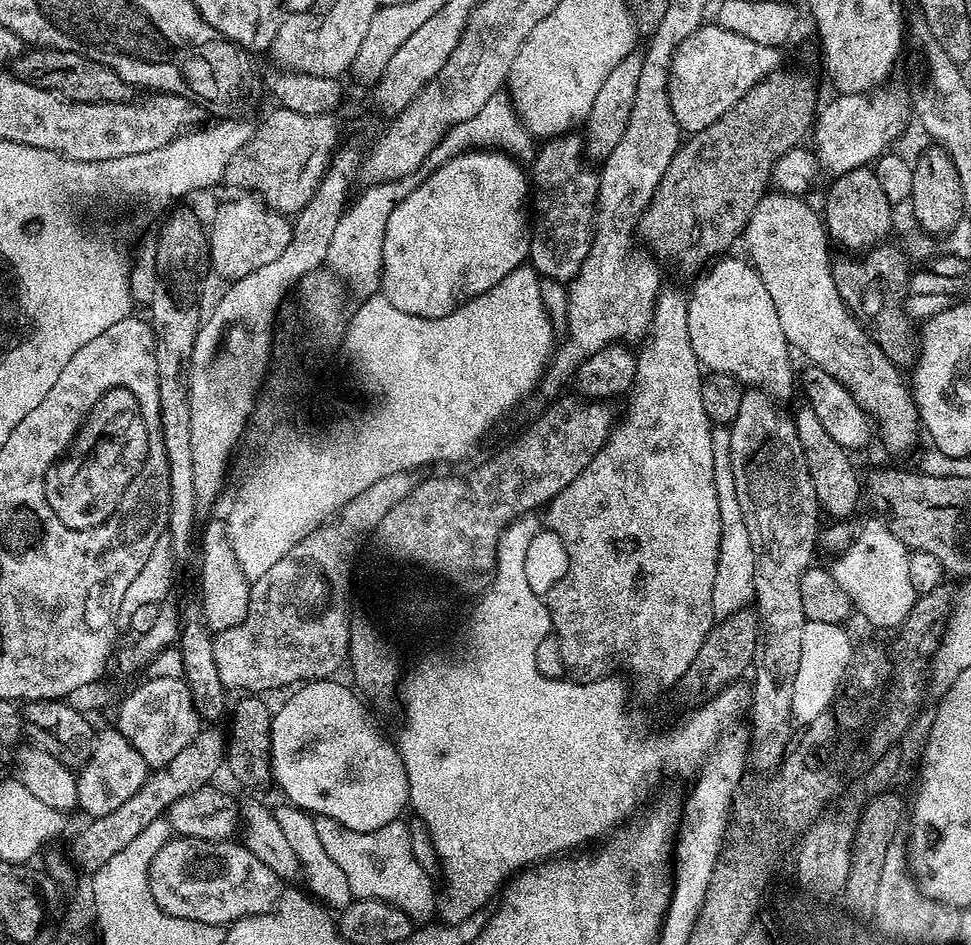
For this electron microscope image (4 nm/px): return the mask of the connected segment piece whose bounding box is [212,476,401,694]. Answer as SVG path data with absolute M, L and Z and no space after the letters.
M393 476L372 483L344 504L332 520L312 531L307 540L298 542L285 556L278 558L266 574L251 581L248 616L212 636L214 666L218 666L218 678L222 678L225 689L237 688L240 694L265 694L271 688L291 689L301 682L323 680L341 671L340 656L346 654L350 631L348 587L354 579L354 557L358 552L354 537L366 526L380 524L401 493L398 481Z

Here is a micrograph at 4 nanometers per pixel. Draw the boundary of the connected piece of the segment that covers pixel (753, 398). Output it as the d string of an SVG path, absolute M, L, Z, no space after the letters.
M764 390L745 391L738 414L732 420L730 438L730 462L734 470L734 490L738 494L738 506L754 550L754 582L756 588L755 607L760 617L760 640L752 659L756 681L750 684L750 712L756 715L756 732L764 736L752 748L753 765L760 768L775 755L783 755L790 739L790 726L784 720L788 705L789 685L793 672L802 662L802 634L804 633L804 611L802 610L802 574L813 567L812 555L818 551L818 527L816 519L822 509L815 496L814 482L806 464L806 457L795 429L793 417L780 409L781 405Z

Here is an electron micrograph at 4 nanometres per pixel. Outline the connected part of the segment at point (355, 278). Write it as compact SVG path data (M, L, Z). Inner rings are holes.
M385 182L365 187L360 197L353 199L350 206L345 207L340 215L338 226L334 229L334 242L330 242L330 250L326 261L327 267L341 281L349 280L356 288L377 287L378 277L384 267L382 250L386 222L390 214L394 214L394 206L405 196L405 185L400 182ZM344 279L344 280L343 280Z

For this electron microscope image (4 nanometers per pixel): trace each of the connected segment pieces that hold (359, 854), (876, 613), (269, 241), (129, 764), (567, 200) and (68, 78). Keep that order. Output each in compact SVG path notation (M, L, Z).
M400 822L388 824L370 833L358 833L346 829L344 840L340 840L340 848L344 848L344 844L352 844L356 852L348 852L348 856L340 860L340 864L344 864L342 874L346 874L350 882L353 897L361 900L384 900L402 909L413 922L428 922L431 921L428 919L433 919L434 916L434 886L432 888L432 880L428 877L427 870L412 857L412 848L404 837L404 828L401 824Z
M879 518L868 520L864 529L855 533L854 539L845 550L841 551L836 559L836 579L855 596L864 612L868 612L869 619L876 620L877 624L894 624L904 621L914 607L918 594L910 582L910 566L908 565L909 549L905 548L899 538L888 528L888 525Z
M244 192L224 203L214 214L214 220L208 228L208 257L210 268L219 279L229 282L240 280L246 273L253 273L261 266L266 266L271 257L282 254L290 244L292 223L283 214L267 207L264 200L252 192Z
M109 726L95 737L95 744L89 760L79 769L76 778L76 799L79 811L85 812L85 817L95 818L114 814L122 802L127 802L134 794L138 794L138 786L146 782L150 769L146 761L134 750L123 734L115 727Z
M576 134L545 139L530 164L530 204L534 209L534 223L530 228L528 260L545 281L571 282L580 273L592 245L600 177L597 169L592 169L593 165L585 159L583 139L572 135Z
M25 50L14 61L14 75L22 82L30 82L30 86L58 92L68 100L91 104L123 104L133 99L133 85L125 84L117 72L110 70L110 66L102 66L102 62L94 62L73 52Z

